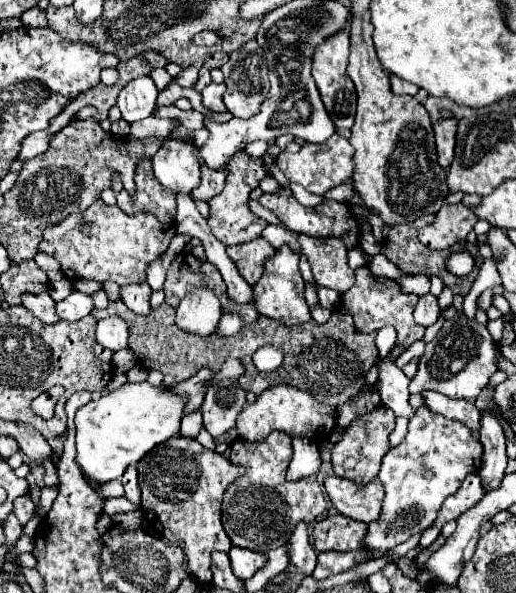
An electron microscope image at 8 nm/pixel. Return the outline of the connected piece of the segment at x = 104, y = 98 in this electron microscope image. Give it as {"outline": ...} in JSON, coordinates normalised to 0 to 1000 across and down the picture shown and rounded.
{"outline":[[[233,132],[229,142],[221,142],[221,145],[190,142],[190,145],[174,148],[171,155],[151,159],[151,162],[147,162],[147,165],[143,165],[143,169],[140,169],[140,172],[136,172],[136,175],[109,196],[109,199],[101,199],[93,223],[97,223],[97,226],[116,223],[124,212],[136,209],[136,202],[147,199],[147,192],[151,192],[163,179],[174,179],[174,175],[190,179],[190,199],[194,199],[194,202],[205,202],[213,182],[225,175],[229,155],[240,148],[240,142],[244,142],[244,135]]]}

